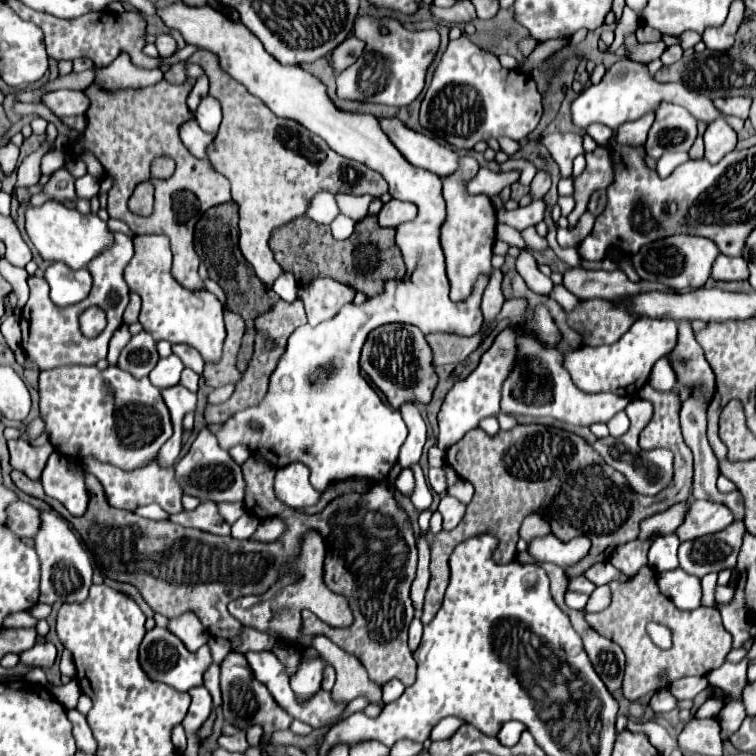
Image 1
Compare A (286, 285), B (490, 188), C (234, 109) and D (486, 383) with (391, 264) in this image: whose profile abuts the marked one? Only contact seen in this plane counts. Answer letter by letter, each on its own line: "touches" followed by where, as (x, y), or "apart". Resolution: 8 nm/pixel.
A: touches (293, 275)
B: apart
C: touches (275, 258)
D: apart

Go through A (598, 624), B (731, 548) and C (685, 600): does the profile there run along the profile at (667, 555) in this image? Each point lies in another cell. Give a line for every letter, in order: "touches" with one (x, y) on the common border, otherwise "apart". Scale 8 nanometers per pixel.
A: touches (652, 568)
B: touches (677, 554)
C: touches (667, 570)

